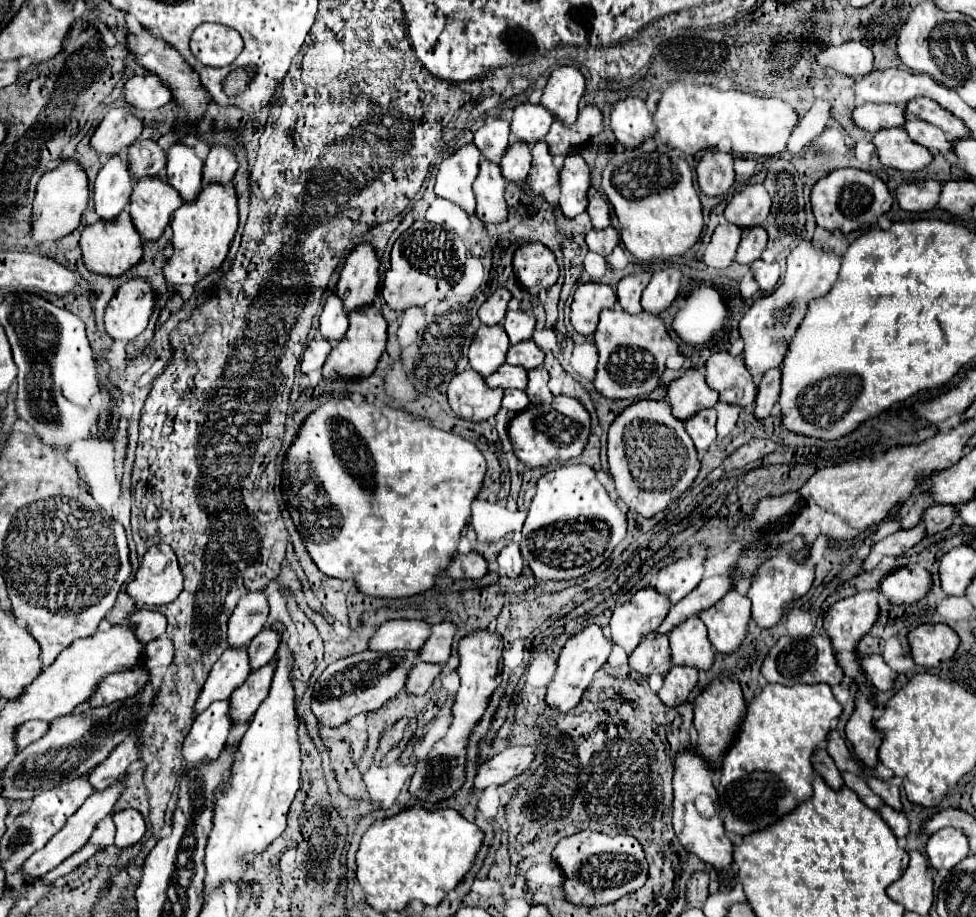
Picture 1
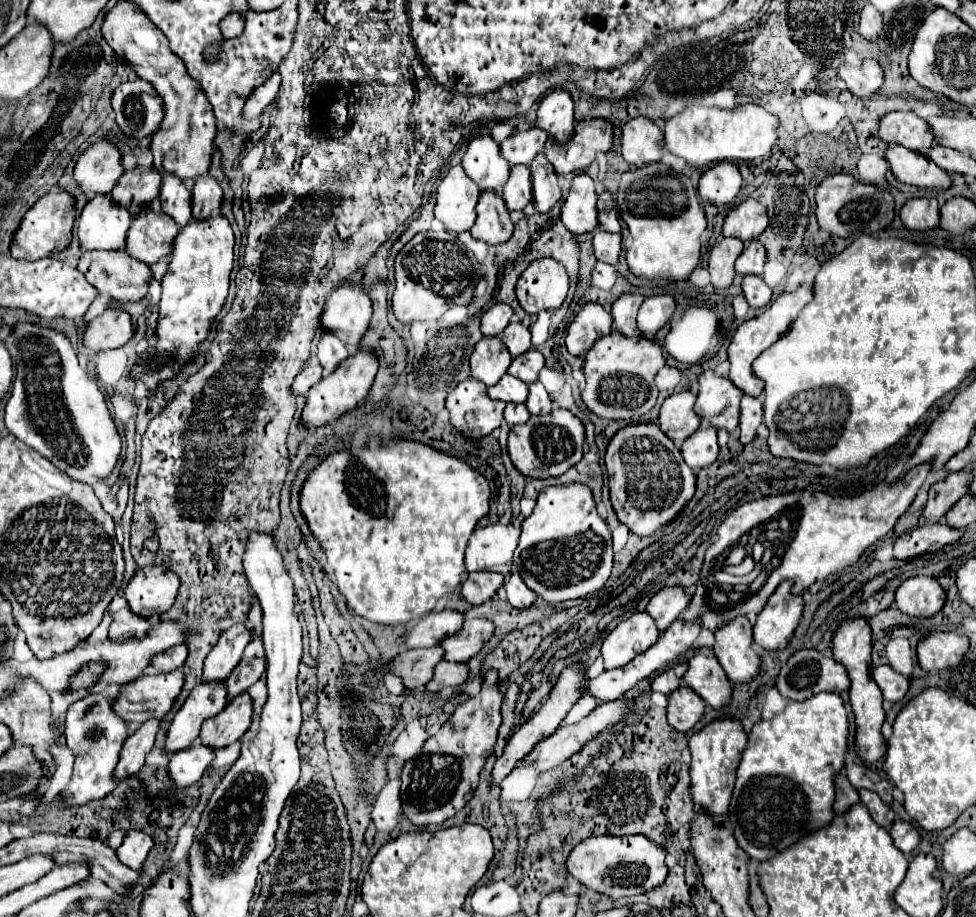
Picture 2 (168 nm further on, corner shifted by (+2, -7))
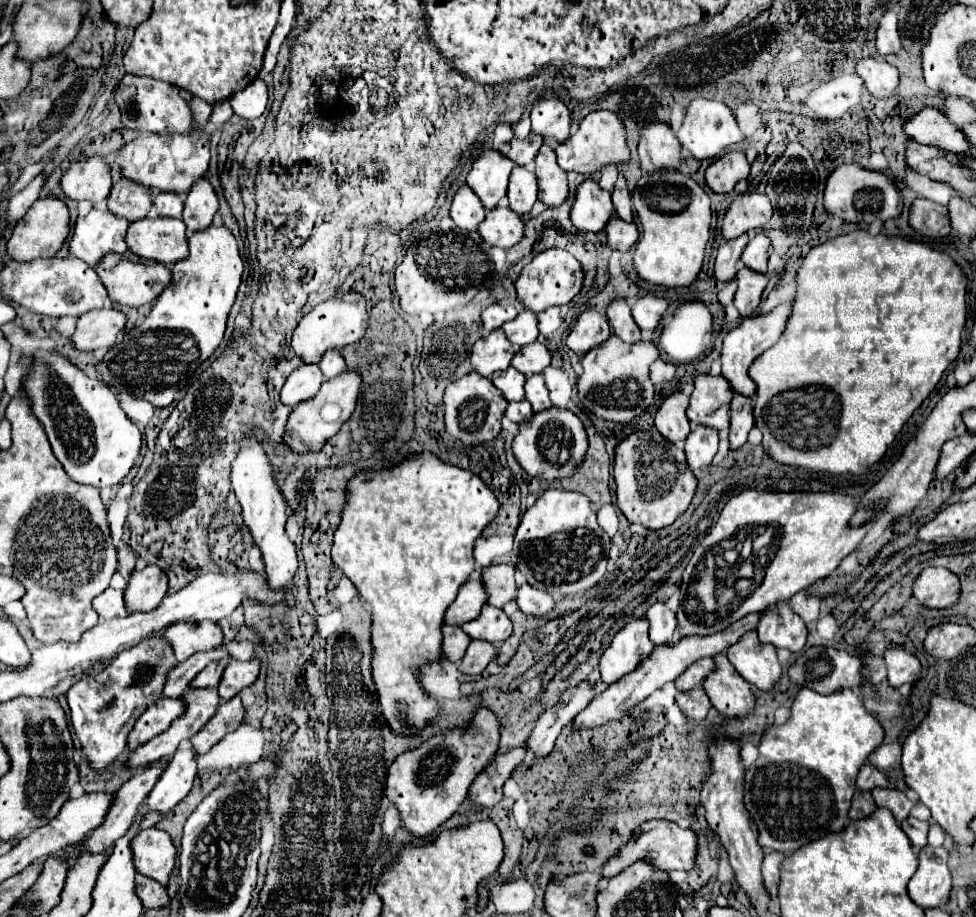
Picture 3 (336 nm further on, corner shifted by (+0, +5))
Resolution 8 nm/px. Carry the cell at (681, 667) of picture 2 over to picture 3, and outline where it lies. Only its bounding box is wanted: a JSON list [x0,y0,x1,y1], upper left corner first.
[676,658,716,692]

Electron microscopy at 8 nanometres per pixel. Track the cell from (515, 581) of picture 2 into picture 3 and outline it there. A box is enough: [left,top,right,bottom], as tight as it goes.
[516,584,556,618]

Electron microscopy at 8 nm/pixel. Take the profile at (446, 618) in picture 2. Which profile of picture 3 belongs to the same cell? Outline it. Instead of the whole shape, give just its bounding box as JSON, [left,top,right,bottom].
[444,580,486,626]

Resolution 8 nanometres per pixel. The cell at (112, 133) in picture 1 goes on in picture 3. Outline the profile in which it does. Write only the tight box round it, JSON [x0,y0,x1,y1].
[62,158,112,204]

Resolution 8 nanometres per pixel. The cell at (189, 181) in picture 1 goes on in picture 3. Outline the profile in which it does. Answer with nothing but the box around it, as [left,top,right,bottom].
[154,192,182,218]

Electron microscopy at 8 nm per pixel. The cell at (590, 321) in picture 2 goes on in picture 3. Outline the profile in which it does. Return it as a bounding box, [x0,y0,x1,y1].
[566,310,610,356]

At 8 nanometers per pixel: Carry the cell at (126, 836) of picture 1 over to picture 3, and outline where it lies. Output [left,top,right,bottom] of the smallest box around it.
[132,828,176,886]

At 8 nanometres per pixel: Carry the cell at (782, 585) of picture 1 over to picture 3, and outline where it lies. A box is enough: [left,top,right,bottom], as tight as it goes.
[758,602,808,652]

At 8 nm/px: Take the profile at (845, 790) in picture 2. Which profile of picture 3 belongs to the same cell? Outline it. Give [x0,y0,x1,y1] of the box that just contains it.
[850,794,878,820]

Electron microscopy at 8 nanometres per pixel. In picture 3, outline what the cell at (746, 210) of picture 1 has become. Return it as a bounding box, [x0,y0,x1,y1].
[722,194,772,240]

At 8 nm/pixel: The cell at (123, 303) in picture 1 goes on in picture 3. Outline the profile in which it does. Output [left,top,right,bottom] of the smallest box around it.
[70,308,126,352]

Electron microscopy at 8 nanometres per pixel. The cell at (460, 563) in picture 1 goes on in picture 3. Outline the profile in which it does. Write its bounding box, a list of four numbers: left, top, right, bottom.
[484,564,518,608]

